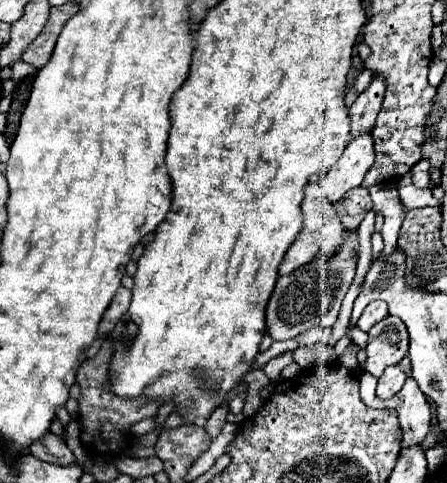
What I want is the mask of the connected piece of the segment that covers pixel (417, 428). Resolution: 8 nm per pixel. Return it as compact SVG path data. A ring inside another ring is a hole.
M409 376L405 380L403 390L399 390L393 398L389 398L385 402L399 416L399 424L403 430L403 444L401 446L421 444L425 434L429 432L431 408L429 408L425 394L421 394L417 382L413 382L413 378Z

